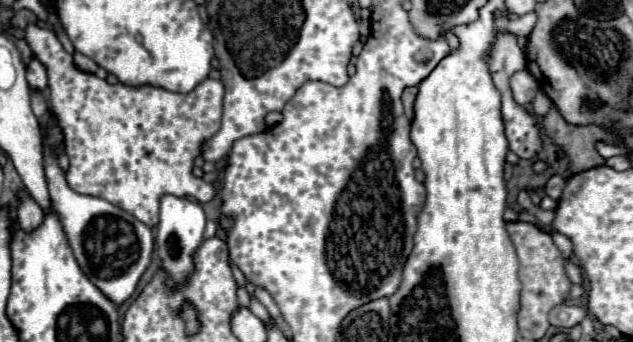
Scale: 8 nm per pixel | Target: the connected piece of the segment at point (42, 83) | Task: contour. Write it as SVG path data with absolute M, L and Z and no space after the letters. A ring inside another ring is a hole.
M32 59L32 63L28 65L28 83L32 89L46 89L48 85L48 73L46 73L46 67L38 61L38 59Z

